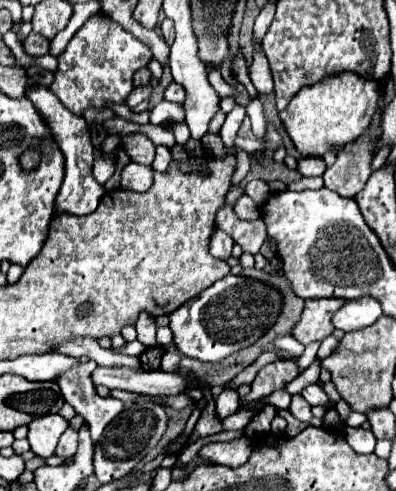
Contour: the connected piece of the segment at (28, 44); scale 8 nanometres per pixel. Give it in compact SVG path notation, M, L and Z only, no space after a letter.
M31 33L25 39L23 47L25 47L25 51L29 55L45 55L45 53L49 53L49 39L45 39L45 37L37 35L37 33Z

